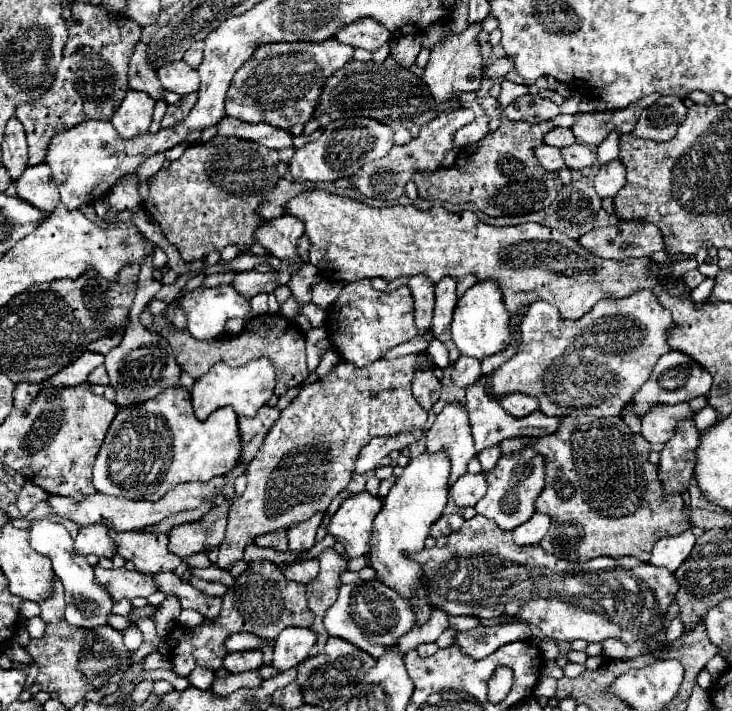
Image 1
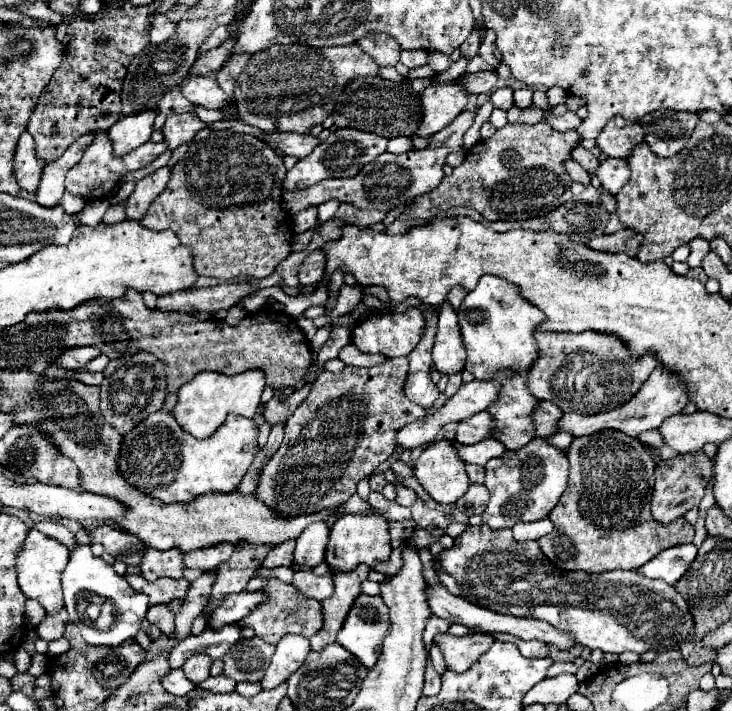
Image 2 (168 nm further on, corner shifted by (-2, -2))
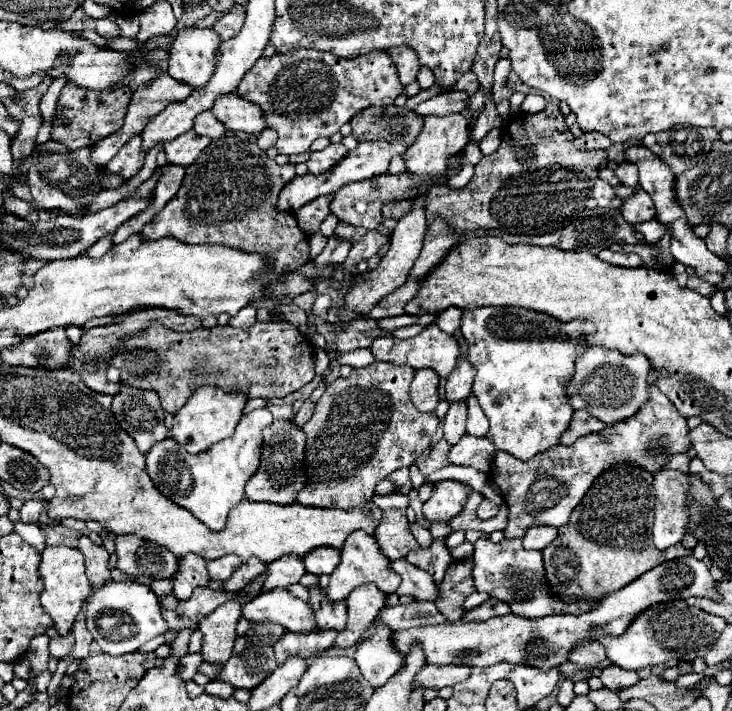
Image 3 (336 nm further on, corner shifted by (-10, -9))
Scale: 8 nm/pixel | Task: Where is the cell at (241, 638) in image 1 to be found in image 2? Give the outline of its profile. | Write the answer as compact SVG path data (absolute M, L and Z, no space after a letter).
M226 624L222 630L206 628L200 636L188 636L186 640L174 646L174 652L170 654L170 666L182 668L188 656L194 656L200 652L208 654L210 658L222 658L224 652L228 652L228 648L238 638L240 638L240 628L236 624Z

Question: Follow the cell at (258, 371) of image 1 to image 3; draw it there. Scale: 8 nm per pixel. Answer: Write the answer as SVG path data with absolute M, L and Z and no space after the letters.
M202 385L190 395L186 405L174 413L174 425L170 429L170 437L176 437L176 441L188 453L206 451L210 445L228 439L234 433L236 425L244 415L246 403L248 395L244 395L242 391L224 391L216 385Z

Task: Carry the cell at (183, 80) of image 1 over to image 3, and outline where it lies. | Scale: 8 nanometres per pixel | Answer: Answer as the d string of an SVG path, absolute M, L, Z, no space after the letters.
M236 93L220 95L210 111L230 131L244 131L258 135L262 129L266 129L266 123L262 119L262 109L256 103L250 103Z

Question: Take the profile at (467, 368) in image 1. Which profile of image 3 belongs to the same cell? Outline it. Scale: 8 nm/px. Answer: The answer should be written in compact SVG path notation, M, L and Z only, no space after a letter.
M452 403L448 407L448 413L444 417L444 439L450 445L458 443L460 437L466 433L466 417L468 417L466 403Z

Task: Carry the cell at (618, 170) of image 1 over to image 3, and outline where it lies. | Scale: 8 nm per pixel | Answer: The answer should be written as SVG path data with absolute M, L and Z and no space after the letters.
M624 161L624 163L618 165L616 177L620 179L620 183L624 187L638 187L638 167L632 165L632 163L628 163L628 161Z

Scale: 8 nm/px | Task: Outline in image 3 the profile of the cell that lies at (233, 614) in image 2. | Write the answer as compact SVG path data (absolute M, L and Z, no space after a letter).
M286 589L264 591L242 607L242 617L250 623L280 623L282 627L304 633L316 627L312 609L308 603L292 597Z

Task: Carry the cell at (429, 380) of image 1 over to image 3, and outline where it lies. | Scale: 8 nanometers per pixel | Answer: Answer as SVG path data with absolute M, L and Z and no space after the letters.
M420 369L414 375L410 385L410 399L420 411L434 411L440 397L438 397L438 381L440 377L432 369Z

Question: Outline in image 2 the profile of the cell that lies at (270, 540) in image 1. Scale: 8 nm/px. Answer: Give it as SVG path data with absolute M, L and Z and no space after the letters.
M288 540L284 544L278 544L278 546L272 546L266 560L262 562L264 568L278 568L278 566L294 566L294 558L292 558L292 552L294 552L294 540Z

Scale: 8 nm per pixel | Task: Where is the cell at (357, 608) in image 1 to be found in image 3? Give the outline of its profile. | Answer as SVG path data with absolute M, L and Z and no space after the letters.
M374 625L372 637L356 645L354 659L374 687L384 685L402 667L402 655L394 647L394 631L388 625Z

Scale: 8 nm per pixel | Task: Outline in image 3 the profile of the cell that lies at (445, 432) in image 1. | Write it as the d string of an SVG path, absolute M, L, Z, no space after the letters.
M438 481L432 487L430 499L424 503L424 517L428 521L448 521L456 513L462 511L462 507L468 501L470 487L466 483L458 481Z

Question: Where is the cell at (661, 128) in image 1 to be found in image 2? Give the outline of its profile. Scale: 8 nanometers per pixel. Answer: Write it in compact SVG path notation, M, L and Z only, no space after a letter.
M656 110L640 120L650 150L660 158L676 156L692 136L698 116L692 112Z

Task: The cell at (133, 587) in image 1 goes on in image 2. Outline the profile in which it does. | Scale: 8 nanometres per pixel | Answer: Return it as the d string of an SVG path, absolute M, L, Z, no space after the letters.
M126 576L130 586L138 592L144 592L150 598L150 604L168 604L172 600L184 600L190 588L186 578L172 580L172 578L158 578L156 582L148 582L142 576Z

